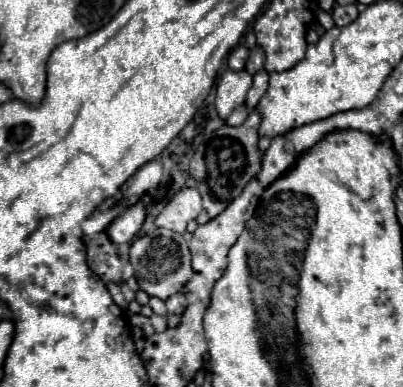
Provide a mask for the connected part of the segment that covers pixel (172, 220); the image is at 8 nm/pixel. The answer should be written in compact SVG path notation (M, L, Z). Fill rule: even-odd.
M184 188L180 190L156 216L154 224L158 228L168 228L174 232L184 232L190 220L196 220L198 210L202 210L202 198L198 190Z

